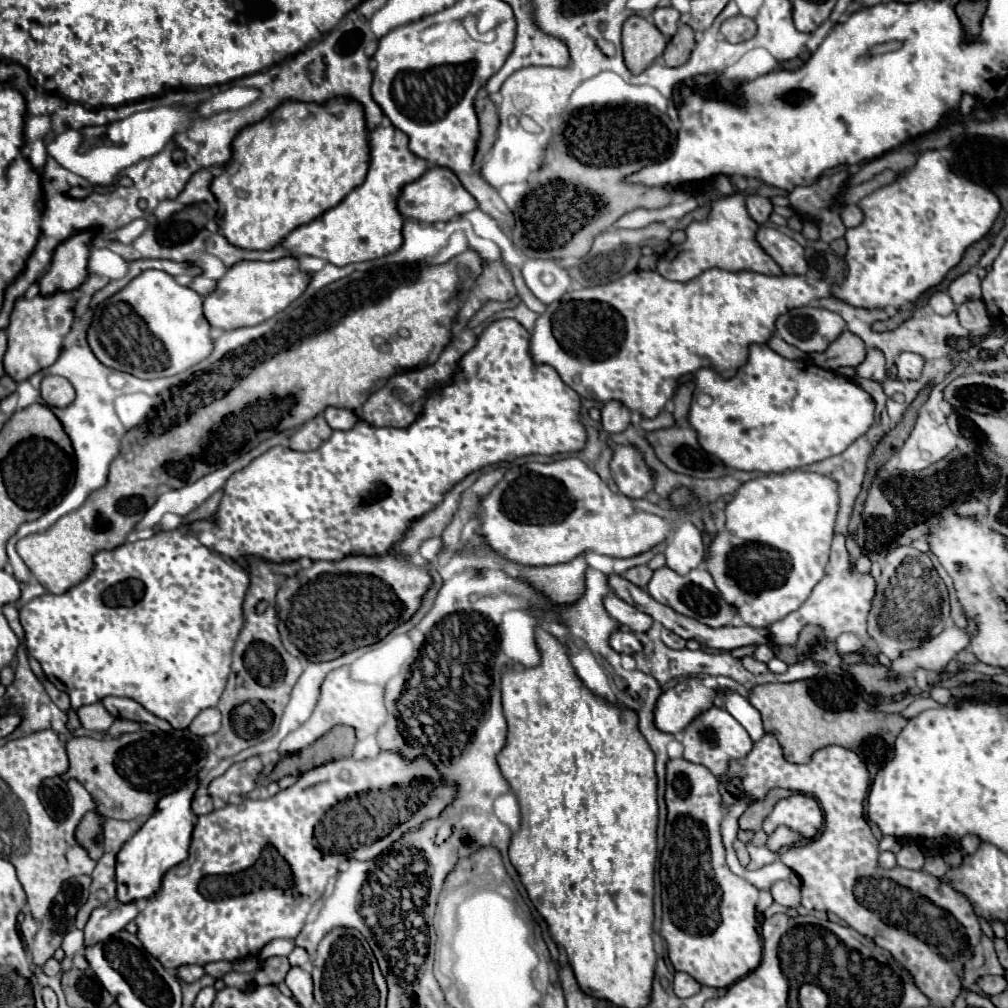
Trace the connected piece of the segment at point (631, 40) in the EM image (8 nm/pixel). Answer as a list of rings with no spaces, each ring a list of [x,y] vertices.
[[[631,15],[623,25],[623,55],[633,73],[647,69],[665,51],[667,39],[645,17]]]

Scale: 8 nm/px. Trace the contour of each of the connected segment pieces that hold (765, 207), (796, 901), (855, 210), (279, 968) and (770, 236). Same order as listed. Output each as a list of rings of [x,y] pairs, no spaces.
[[[749,195],[747,197],[747,211],[749,211],[751,219],[757,225],[765,225],[769,221],[769,215],[771,215],[773,207],[771,207],[771,201],[769,199],[759,197],[759,195]]]
[[[777,881],[771,887],[771,895],[775,903],[787,907],[787,909],[797,909],[801,905],[801,889],[793,885],[791,881]]]
[[[845,205],[841,217],[847,227],[857,227],[863,223],[863,211],[859,209],[859,205]]]
[[[275,957],[275,959],[267,959],[259,971],[255,973],[255,983],[259,985],[269,985],[269,983],[281,983],[287,975],[287,971],[291,969],[289,959],[287,957]]]
[[[759,227],[757,239],[761,247],[777,261],[777,265],[783,269],[785,275],[805,275],[807,273],[807,261],[803,255],[803,247],[783,235],[777,229]]]

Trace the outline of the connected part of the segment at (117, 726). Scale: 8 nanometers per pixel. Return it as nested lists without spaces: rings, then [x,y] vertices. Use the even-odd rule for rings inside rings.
[[[115,719],[115,723],[111,725],[109,729],[109,735],[111,737],[119,737],[121,733],[133,733],[133,731],[139,731],[141,725],[135,723],[135,721],[125,721],[125,719]]]

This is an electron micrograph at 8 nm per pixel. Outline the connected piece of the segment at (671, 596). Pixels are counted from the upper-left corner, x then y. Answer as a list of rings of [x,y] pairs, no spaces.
[[[661,567],[661,569],[657,569],[657,571],[653,573],[651,581],[647,583],[647,593],[649,593],[653,599],[657,599],[659,603],[675,609],[677,613],[687,615],[687,617],[693,617],[693,619],[709,625],[709,627],[723,627],[723,625],[727,625],[727,623],[733,619],[733,615],[735,615],[733,607],[729,607],[729,605],[721,599],[719,591],[717,591],[717,587],[715,587],[715,583],[713,583],[713,577],[709,575],[709,571],[707,571],[705,567],[697,567],[697,569],[689,571],[689,573],[683,575],[683,577],[677,575],[677,573],[675,573],[673,569],[669,569],[669,567]]]

